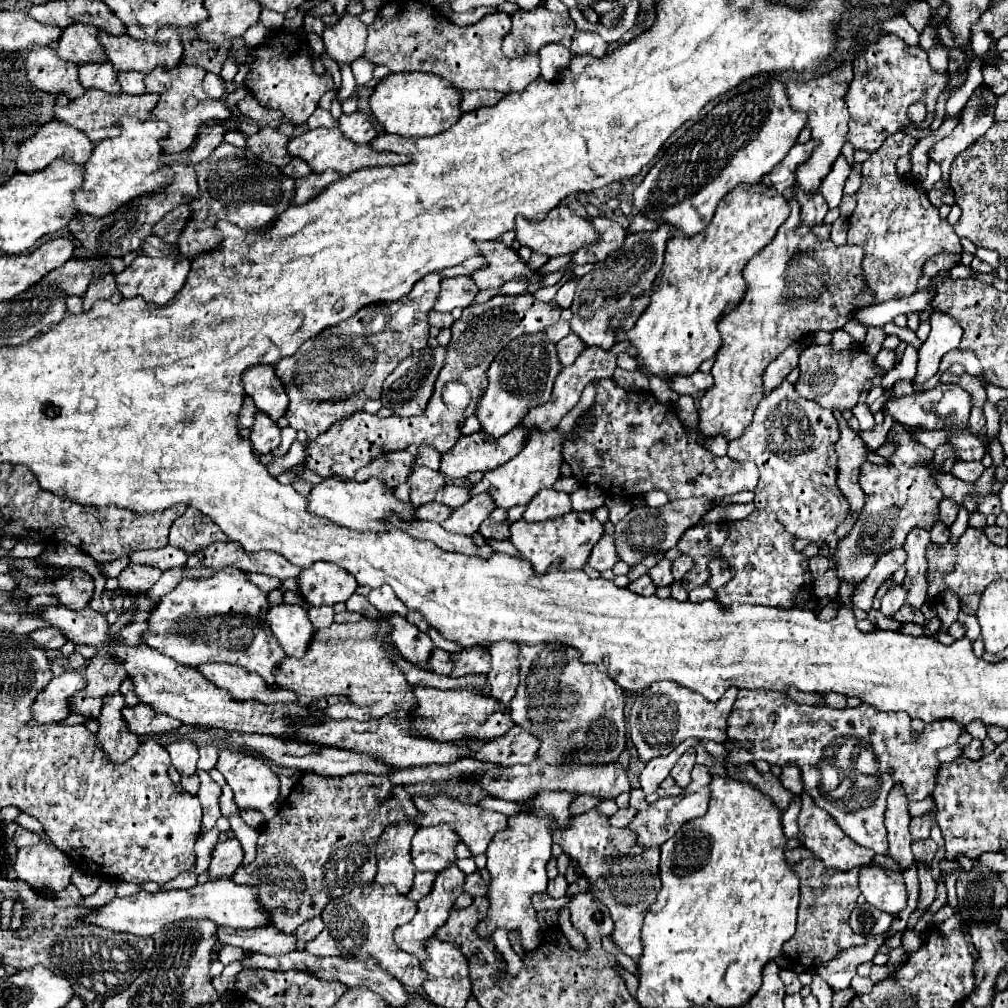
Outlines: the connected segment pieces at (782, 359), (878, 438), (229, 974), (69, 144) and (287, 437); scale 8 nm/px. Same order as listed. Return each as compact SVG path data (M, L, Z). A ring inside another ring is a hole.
M795 343L795 347L789 347L787 351L783 351L783 355L779 355L763 373L763 395L769 395L775 387L779 387L785 377L791 373L791 369L797 365L799 361L799 345Z
M885 415L885 423L883 425L877 425L873 431L861 431L865 443L871 447L871 451L875 451L877 447L883 445L887 433L891 431L891 425L893 425L893 419L889 415Z
M235 961L235 963L231 963L231 965L227 965L219 977L213 977L213 987L215 987L221 995L225 995L227 991L231 991L231 989L233 989L235 975L237 975L241 969L243 969L243 965L241 965L241 963L237 963L237 961Z
M49 121L39 129L37 135L19 143L17 171L33 173L47 167L55 159L83 165L93 147L95 143L89 141L79 129L67 127L67 123Z
M283 427L283 429L281 429L281 445L273 451L273 455L275 455L275 457L285 455L285 453L289 451L291 443L295 441L295 437L297 437L297 431L295 431L293 427Z

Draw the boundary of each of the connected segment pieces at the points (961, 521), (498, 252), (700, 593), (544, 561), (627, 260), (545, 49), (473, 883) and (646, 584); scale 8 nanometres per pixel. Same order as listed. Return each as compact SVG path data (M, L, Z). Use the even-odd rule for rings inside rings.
M959 505L957 519L955 519L955 523L949 527L949 531L951 531L951 539L957 539L959 535L963 535L963 531L967 529L967 525L969 525L969 511L965 509L965 505Z
M501 241L477 243L477 247L487 259L487 267L479 267L471 275L479 289L493 289L507 281L537 281L535 271L531 271L525 261L519 259L515 249L505 247Z
M699 585L689 591L689 601L693 601L693 603L701 603L705 599L715 599L715 597L717 597L717 591L713 591L707 585Z
M567 513L559 519L549 519L549 521L515 521L511 523L509 527L511 531L511 537L509 541L517 547L517 551L521 553L523 559L527 559L535 573L543 575L547 573L555 563L559 569L583 569L585 563L587 563L587 557L593 549L593 545L599 541L601 533L603 533L603 525L591 515L591 513Z
M665 227L649 231L649 233L627 235L619 251L611 251L607 259L595 263L595 267L587 275L583 275L579 283L579 291L575 293L575 299L571 305L571 311L573 311L571 331L585 345L601 345L611 349L615 343L615 331L631 329L635 325L635 319L639 319L639 315L643 313L643 307L647 307L651 283L655 281L655 275L659 273L659 267L663 265L667 239L669 239L669 229ZM607 297L615 297L615 329L611 327L611 315L607 315L605 311ZM621 311L627 311L627 315L621 317Z
M547 43L541 47L539 57L541 57L541 77L555 79L555 75L559 75L559 67L567 67L567 63L571 61L571 51L559 43Z
M471 873L465 877L465 885L463 885L463 893L469 893L471 897L479 897L487 893L487 885L481 881L479 873Z
M643 575L643 577L635 579L635 581L631 581L629 583L629 589L633 593L637 593L637 595L653 595L655 593L655 585L651 583L651 577L649 575Z

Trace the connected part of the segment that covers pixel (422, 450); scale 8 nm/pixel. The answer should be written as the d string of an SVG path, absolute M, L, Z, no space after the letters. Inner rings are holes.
M423 443L423 445L417 447L417 451L419 451L419 455L415 457L413 469L417 469L417 467L431 467L431 469L439 467L439 455L441 455L441 453L439 453L433 445Z

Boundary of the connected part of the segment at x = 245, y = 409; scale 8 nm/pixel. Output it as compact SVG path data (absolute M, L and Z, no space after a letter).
M245 395L245 401L243 401L243 407L241 407L241 413L239 413L239 427L251 427L253 425L253 415L255 415L255 405L253 405L253 399L249 395Z

